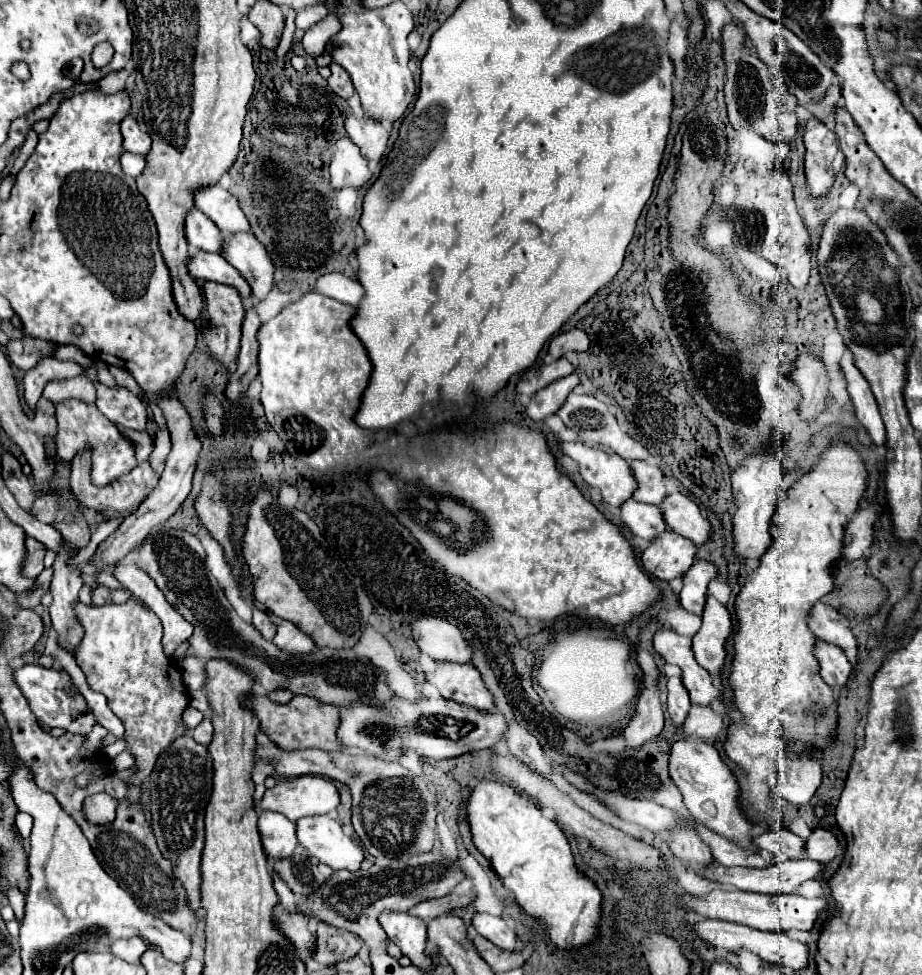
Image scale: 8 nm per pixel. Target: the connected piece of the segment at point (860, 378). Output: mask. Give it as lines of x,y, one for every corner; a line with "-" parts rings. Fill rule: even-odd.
850,349
844,351
840,365
842,365
844,377
848,381
848,393
850,393
850,399
854,403
858,421
864,425
864,429
872,437
874,445
886,447
886,429
884,429
884,423
880,419
880,411
878,411
878,405
876,405
876,399
874,399
864,375
856,369

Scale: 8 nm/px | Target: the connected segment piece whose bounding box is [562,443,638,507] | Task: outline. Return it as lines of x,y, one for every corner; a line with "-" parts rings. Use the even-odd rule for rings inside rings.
562,443
562,451
578,461
582,479
592,487
598,487
608,505
620,507
636,491
638,483
632,469
620,455
608,455
602,449
586,447
584,443

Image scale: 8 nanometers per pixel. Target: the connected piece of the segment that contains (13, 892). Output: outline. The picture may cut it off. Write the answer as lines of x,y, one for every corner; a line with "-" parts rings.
6,887
4,893
8,895
10,903
12,903
12,909
16,913
16,919
22,921
22,911
24,911
24,895
18,891
18,887

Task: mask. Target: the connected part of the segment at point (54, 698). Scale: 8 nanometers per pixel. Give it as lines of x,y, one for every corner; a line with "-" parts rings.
22,665
14,671
14,681
18,685
18,689
22,691
22,695
26,697
32,713
36,715
36,719
40,723
44,723
46,727
62,727
70,733
78,733
78,735
86,735
92,725
96,723
92,711
88,709
86,701
82,695
68,695
66,687
70,685
70,675
66,671
60,671
56,667
46,669
42,665

